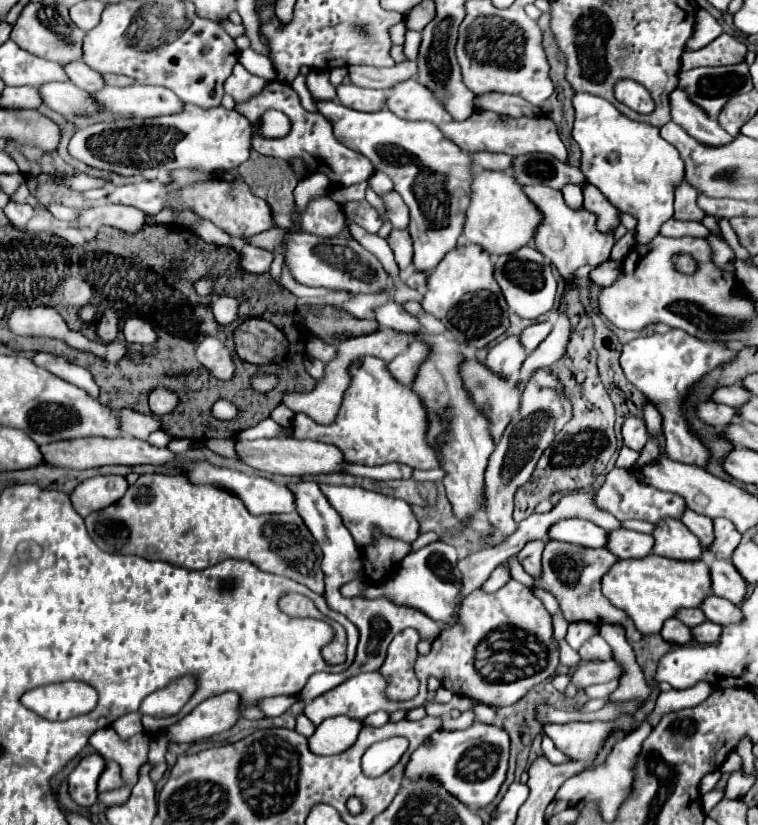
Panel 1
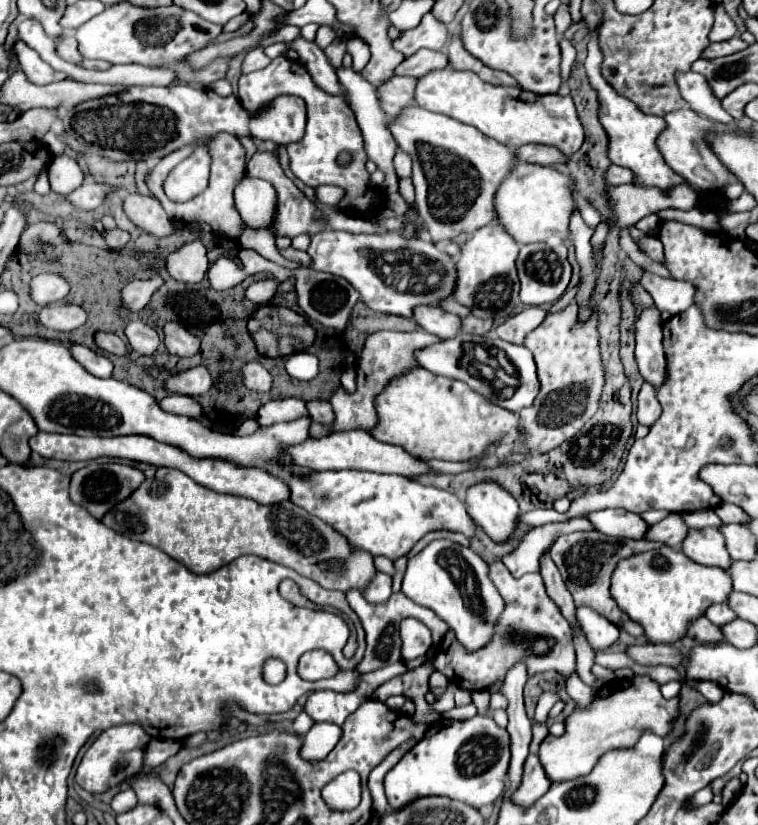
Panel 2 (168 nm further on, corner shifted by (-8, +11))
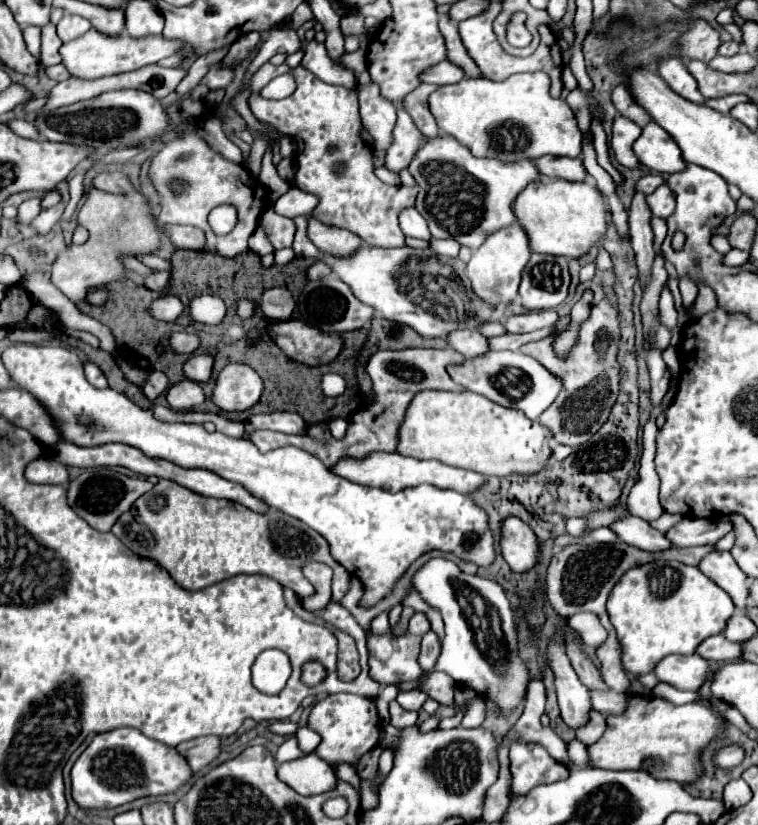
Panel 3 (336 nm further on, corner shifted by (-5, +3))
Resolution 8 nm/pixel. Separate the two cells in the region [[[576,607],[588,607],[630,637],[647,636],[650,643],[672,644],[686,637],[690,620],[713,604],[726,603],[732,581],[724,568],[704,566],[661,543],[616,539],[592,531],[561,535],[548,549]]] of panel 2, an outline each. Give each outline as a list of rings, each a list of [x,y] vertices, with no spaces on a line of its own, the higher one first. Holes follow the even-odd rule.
[[[576,531],[561,535],[557,541],[548,549],[551,559],[554,560],[576,607],[588,607],[600,616],[604,616],[620,628],[622,633],[630,637],[641,637],[644,629],[639,621],[631,620],[625,611],[614,601],[610,593],[610,579],[617,563],[623,559],[630,558],[634,554],[649,550],[656,550],[661,543],[653,543],[644,539],[616,539],[592,531]]]
[[[665,545],[621,560],[610,579],[614,601],[631,620],[639,621],[650,643],[668,645],[686,637],[688,622],[713,604],[726,603],[731,592],[730,574],[724,568],[697,564],[681,549]]]

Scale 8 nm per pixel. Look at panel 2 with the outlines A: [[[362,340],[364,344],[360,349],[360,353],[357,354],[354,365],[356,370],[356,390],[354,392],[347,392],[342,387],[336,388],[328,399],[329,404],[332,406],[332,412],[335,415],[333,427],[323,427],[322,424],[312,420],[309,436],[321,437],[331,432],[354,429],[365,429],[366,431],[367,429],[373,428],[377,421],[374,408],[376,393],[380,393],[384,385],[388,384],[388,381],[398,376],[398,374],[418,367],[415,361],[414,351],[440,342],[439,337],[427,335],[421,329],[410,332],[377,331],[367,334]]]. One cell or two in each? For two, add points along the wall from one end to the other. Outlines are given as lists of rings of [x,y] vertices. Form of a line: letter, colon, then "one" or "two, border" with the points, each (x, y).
A: one

